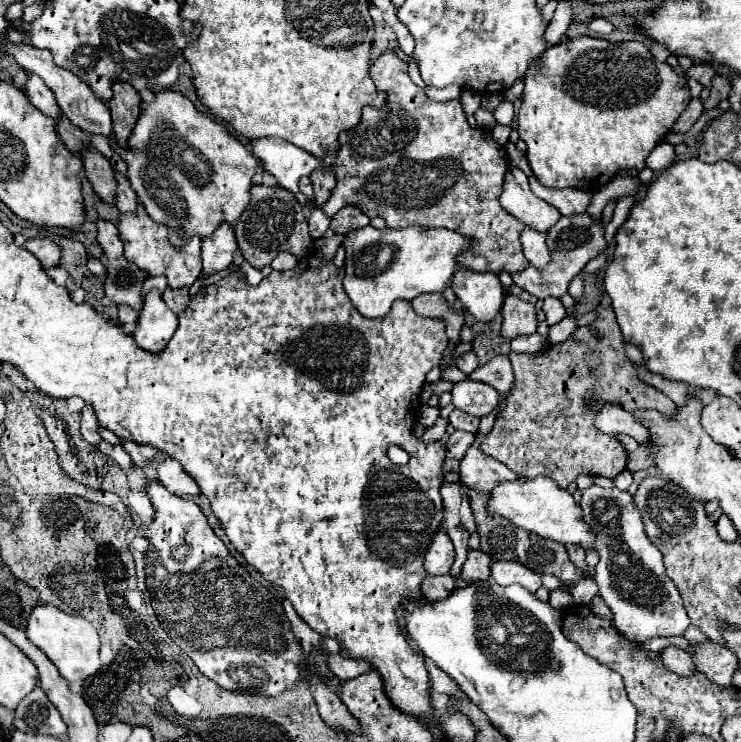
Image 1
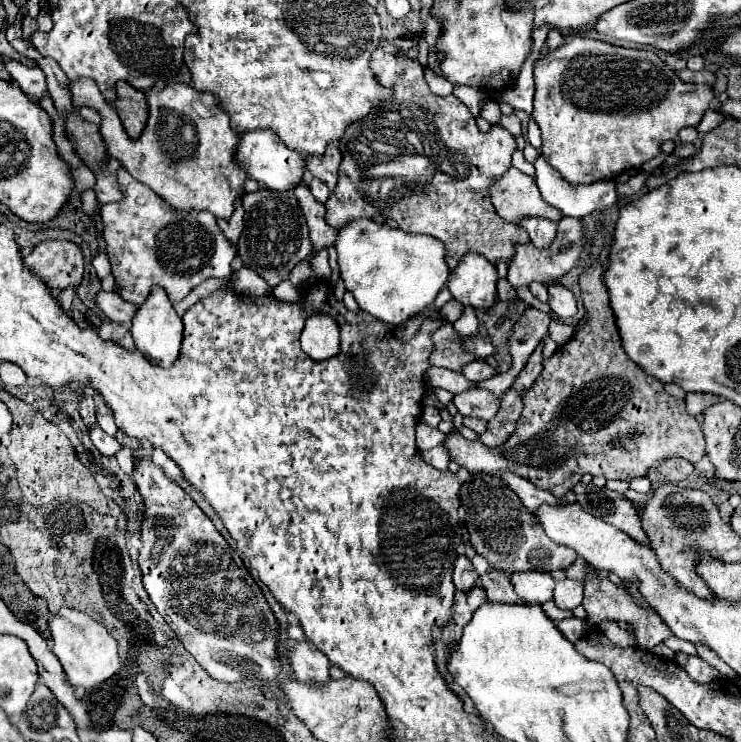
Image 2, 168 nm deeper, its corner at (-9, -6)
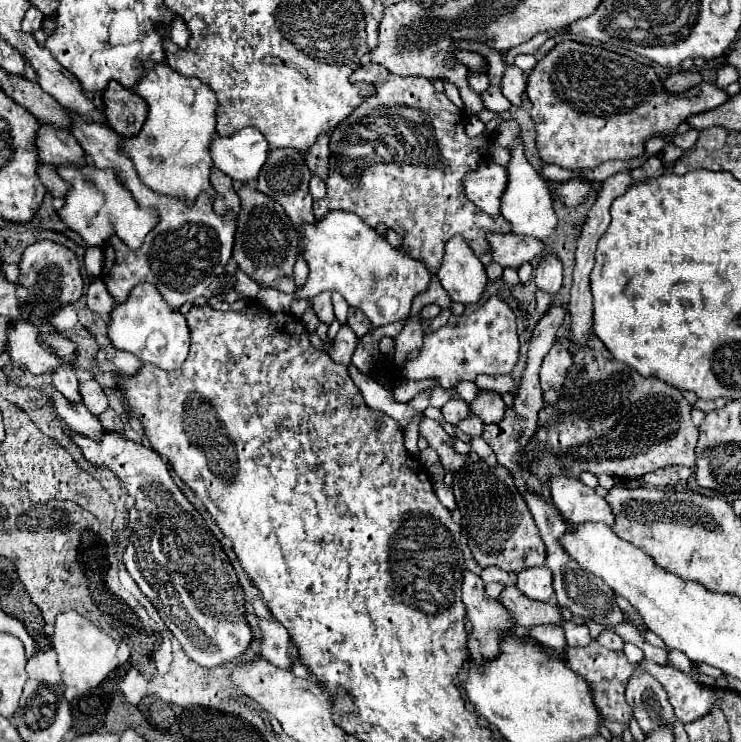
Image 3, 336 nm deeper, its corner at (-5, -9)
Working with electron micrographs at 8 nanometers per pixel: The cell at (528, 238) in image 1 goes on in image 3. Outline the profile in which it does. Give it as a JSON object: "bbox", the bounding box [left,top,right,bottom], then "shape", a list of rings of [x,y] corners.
{"bbox":[501,137,557,239],"shape":[[[519,137],[513,143],[513,147],[509,149],[509,153],[511,153],[511,159],[507,163],[509,183],[507,183],[505,195],[501,197],[501,215],[511,223],[513,233],[543,239],[543,237],[549,237],[555,231],[557,215],[553,211],[553,201],[549,197],[549,189],[547,189],[545,179],[531,167],[531,163],[527,161],[523,151],[525,151],[523,139]]]}

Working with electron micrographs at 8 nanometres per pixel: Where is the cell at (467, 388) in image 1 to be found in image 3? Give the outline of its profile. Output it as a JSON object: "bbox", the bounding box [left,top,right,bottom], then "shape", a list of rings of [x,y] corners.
{"bbox":[441,399,471,425],"shape":[[[449,399],[443,407],[441,407],[441,413],[443,413],[443,419],[451,425],[457,425],[461,419],[465,419],[471,411],[469,411],[469,405],[465,401],[455,401],[455,399]]]}

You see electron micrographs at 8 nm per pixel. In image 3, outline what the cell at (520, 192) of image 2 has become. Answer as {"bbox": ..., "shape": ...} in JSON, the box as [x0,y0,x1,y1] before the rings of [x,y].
{"bbox":[463,161,507,215],"shape":[[[481,161],[477,171],[471,171],[463,179],[465,195],[485,213],[499,215],[501,195],[505,191],[507,171],[495,161]]]}

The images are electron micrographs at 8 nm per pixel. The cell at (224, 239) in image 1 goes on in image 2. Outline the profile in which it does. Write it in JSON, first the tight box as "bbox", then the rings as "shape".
{"bbox":[217,202,243,246],"shape":[[[237,202],[235,212],[233,212],[233,216],[231,216],[227,222],[225,222],[225,220],[219,220],[217,224],[219,224],[223,236],[227,236],[227,240],[229,240],[233,246],[237,246],[237,240],[239,240],[239,236],[241,236],[241,228],[243,228],[243,208],[241,208],[241,204]]]}

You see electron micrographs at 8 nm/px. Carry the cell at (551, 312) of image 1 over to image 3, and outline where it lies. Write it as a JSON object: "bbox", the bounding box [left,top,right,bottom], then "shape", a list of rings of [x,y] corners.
{"bbox":[533,255,563,297],"shape":[[[557,255],[541,257],[539,265],[535,267],[533,279],[539,289],[543,289],[555,297],[561,289],[561,281],[563,281],[563,267],[561,267],[561,261],[557,259]]]}

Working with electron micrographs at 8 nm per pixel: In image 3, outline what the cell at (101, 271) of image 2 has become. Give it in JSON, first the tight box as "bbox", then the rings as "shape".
{"bbox":[57,165,157,251],"shape":[[[59,165],[57,173],[71,185],[63,197],[65,205],[57,211],[57,215],[69,229],[79,233],[89,247],[103,246],[105,241],[116,235],[133,251],[137,251],[145,235],[157,225],[157,211],[141,209],[129,189],[119,183],[117,173],[111,169],[99,169],[91,165]]]}

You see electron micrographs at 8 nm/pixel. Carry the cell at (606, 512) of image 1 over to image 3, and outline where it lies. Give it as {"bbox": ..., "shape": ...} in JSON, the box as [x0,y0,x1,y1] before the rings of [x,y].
{"bbox":[549,477,613,525],"shape":[[[559,477],[549,481],[551,495],[555,501],[555,507],[561,511],[561,515],[579,525],[587,521],[601,521],[605,525],[613,525],[613,511],[605,503],[601,495],[595,493],[595,489],[583,485],[579,479]]]}

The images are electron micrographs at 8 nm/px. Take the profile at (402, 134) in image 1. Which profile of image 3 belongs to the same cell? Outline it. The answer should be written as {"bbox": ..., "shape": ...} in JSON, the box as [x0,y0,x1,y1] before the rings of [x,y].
{"bbox":[313,63,511,273],"shape":[[[369,63],[367,67],[357,67],[357,69],[353,71],[353,77],[349,77],[349,79],[351,79],[351,81],[365,79],[365,81],[373,83],[373,85],[375,85],[375,93],[373,93],[367,101],[363,101],[363,103],[361,103],[345,121],[341,121],[341,123],[335,127],[335,131],[331,133],[331,143],[329,143],[329,149],[331,149],[329,175],[327,175],[327,181],[325,181],[325,183],[327,183],[327,195],[325,195],[323,199],[317,199],[317,201],[313,203],[313,215],[315,215],[317,219],[323,219],[329,211],[341,209],[341,211],[349,211],[349,213],[359,215],[361,221],[367,223],[371,229],[375,229],[379,223],[383,223],[383,225],[387,225],[387,229],[395,231],[397,235],[403,235],[403,247],[407,249],[407,253],[409,253],[413,259],[425,263],[431,273],[435,273],[435,271],[439,269],[441,259],[443,259],[443,253],[445,253],[445,243],[447,243],[453,235],[461,235],[461,237],[469,243],[469,247],[473,249],[473,253],[475,253],[477,257],[481,257],[483,253],[491,253],[485,235],[487,235],[489,231],[507,233],[507,231],[511,231],[511,227],[509,227],[509,223],[505,223],[503,217],[491,217],[491,215],[483,213],[475,203],[471,203],[471,201],[465,197],[465,191],[463,191],[463,177],[465,177],[469,171],[477,169],[477,163],[481,161],[483,153],[485,153],[485,157],[487,157],[487,153],[489,153],[489,139],[485,139],[485,137],[467,137],[467,135],[465,135],[465,117],[463,117],[463,113],[447,99],[445,93],[437,93],[435,87],[433,87],[433,83],[431,83],[429,79],[425,79],[425,77],[397,77],[397,75],[391,75],[385,67],[379,67],[379,65],[375,65],[375,63]]]}

